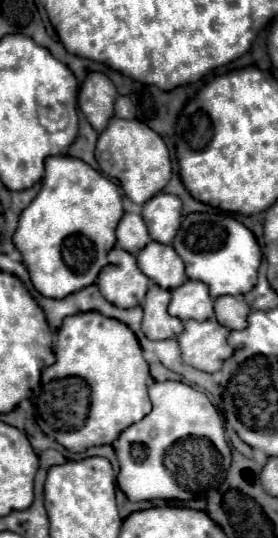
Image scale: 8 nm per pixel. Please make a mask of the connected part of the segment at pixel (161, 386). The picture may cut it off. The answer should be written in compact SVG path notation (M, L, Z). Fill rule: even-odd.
M180 381L152 383L148 395L152 401L150 415L124 429L112 443L120 461L118 487L130 501L204 497L206 489L218 483L230 467L222 417L202 391ZM134 447L144 447L144 457L136 457Z

